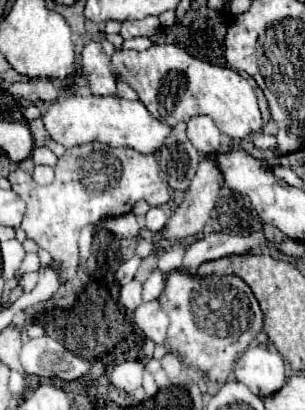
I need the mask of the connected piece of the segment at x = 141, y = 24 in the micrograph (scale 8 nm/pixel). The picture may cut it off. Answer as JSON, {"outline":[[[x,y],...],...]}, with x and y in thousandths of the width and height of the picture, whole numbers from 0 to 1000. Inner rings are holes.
{"outline":[[[475,41],[475,46],[456,46],[456,51],[403,51],[397,85],[410,95],[430,95],[430,90],[502,90],[521,66],[528,66],[521,41]]]}

